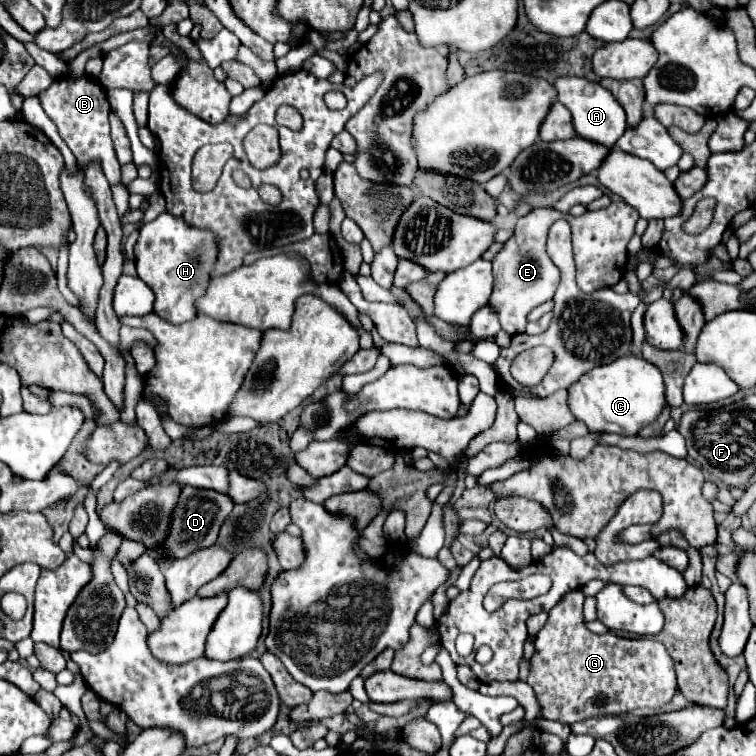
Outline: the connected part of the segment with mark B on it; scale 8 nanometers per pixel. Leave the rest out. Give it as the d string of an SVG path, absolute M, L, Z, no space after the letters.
M84 76L82 80L54 80L54 84L40 94L42 108L46 114L56 122L60 136L68 144L68 148L74 152L76 160L86 166L90 160L102 160L104 174L110 184L120 182L120 162L116 160L112 140L110 140L110 104L106 100L106 90L90 76Z

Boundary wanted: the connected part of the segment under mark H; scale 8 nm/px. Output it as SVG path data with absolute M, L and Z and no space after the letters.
M164 212L140 230L136 254L136 270L156 294L154 312L172 324L182 324L196 318L196 300L204 296L210 274L218 258L220 238L204 228L192 228L184 220Z

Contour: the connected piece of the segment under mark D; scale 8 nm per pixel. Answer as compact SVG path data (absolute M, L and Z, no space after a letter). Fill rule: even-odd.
M184 486L178 508L174 510L174 524L170 528L170 536L166 540L166 554L170 554L170 560L184 558L198 548L208 548L210 544L214 544L218 538L218 530L232 506L234 504L224 504L224 496L220 492Z

